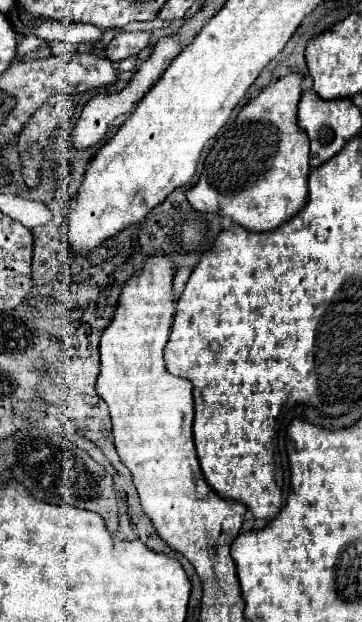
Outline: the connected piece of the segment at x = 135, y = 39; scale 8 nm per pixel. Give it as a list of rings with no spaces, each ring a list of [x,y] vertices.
[[[135,31],[135,33],[121,33],[117,35],[109,45],[107,45],[107,53],[109,59],[121,61],[125,57],[137,55],[141,49],[145,49],[151,41],[151,33],[149,31]]]

